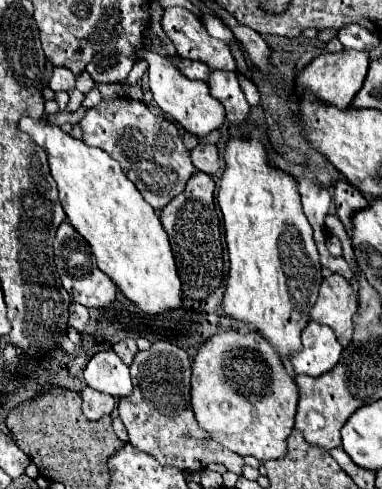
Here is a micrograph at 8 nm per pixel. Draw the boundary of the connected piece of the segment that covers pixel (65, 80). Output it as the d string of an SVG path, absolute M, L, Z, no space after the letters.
M54 67L52 71L52 77L48 81L48 87L52 91L68 91L72 89L76 83L76 75L70 71L70 69L64 69L64 67Z

